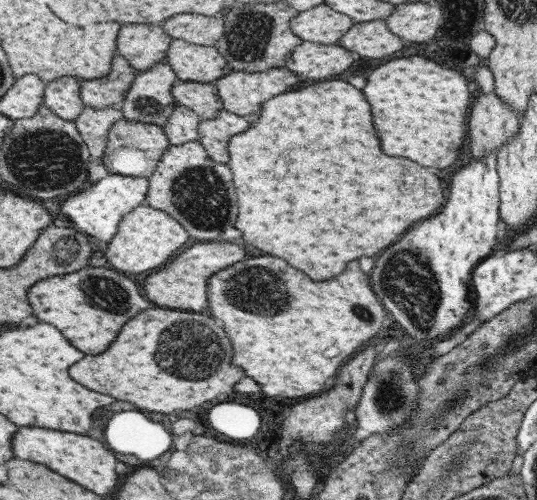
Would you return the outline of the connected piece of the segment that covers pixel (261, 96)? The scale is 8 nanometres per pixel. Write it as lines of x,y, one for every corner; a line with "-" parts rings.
285,65
279,68
272,68
261,72
247,72
230,70
225,76
214,81
218,95
223,103
223,109
232,114
245,116
246,119
254,119
258,109
265,101
273,98
278,93
294,89
303,77
289,70

